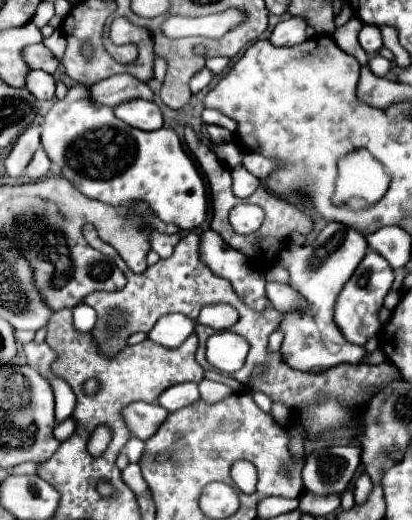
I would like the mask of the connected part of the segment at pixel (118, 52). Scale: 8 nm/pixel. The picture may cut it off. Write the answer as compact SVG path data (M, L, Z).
M106 28L106 36L104 36L104 48L110 52L110 56L114 56L118 62L122 64L130 64L136 60L136 46L124 44L124 46L116 46L108 40L108 28Z

